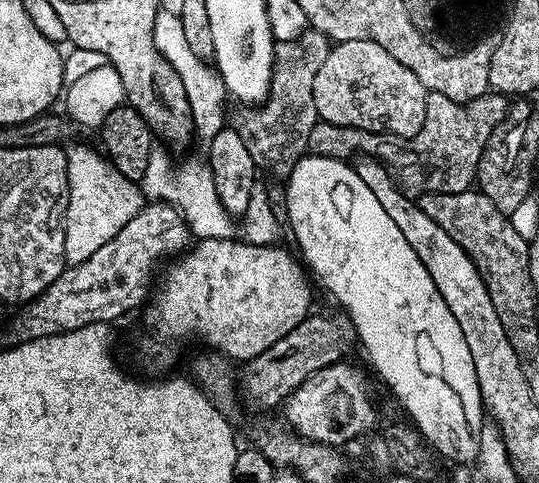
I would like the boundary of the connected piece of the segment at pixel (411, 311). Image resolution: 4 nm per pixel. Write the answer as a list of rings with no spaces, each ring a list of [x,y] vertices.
[[[306,154],[293,164],[285,187],[285,211],[293,226],[293,235],[301,246],[304,266],[337,298],[342,312],[349,316],[357,330],[360,346],[365,346],[369,363],[389,386],[389,391],[410,415],[412,426],[438,456],[454,459],[457,465],[469,465],[477,458],[479,428],[483,406],[479,381],[471,352],[455,316],[439,295],[422,261],[415,255],[398,226],[387,217],[378,198],[359,179],[359,173],[348,162]]]

